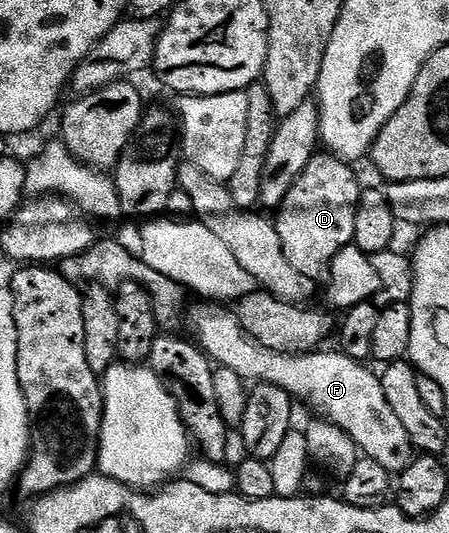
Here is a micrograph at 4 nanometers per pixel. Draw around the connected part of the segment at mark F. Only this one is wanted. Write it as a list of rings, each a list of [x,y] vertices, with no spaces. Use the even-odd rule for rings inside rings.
[[[204,303],[205,305],[197,305],[188,310],[187,313],[187,325],[189,321],[189,329],[194,333],[192,336],[195,338],[196,344],[199,346],[202,353],[205,354],[206,357],[212,359],[218,366],[223,368],[230,368],[231,371],[235,371],[237,375],[239,375],[245,383],[260,383],[262,385],[274,385],[275,387],[279,387],[283,391],[287,391],[289,396],[296,399],[298,402],[306,401],[307,404],[310,405],[313,409],[318,409],[320,416],[322,418],[328,419],[334,425],[337,425],[338,428],[343,430],[349,437],[354,441],[357,445],[358,450],[362,454],[365,453],[370,457],[371,460],[374,461],[375,464],[378,465],[381,469],[386,469],[387,472],[393,473],[393,475],[400,475],[407,466],[413,462],[415,456],[415,450],[413,448],[413,444],[411,443],[411,439],[407,435],[406,429],[403,427],[403,422],[398,419],[395,415],[395,411],[391,411],[391,403],[387,403],[387,395],[383,395],[383,387],[381,386],[380,376],[376,372],[372,373],[371,370],[365,369],[366,367],[362,362],[356,361],[355,359],[351,359],[347,354],[342,353],[340,351],[334,351],[334,353],[325,353],[326,351],[314,351],[312,353],[280,353],[279,351],[271,351],[267,347],[263,347],[258,343],[258,341],[249,336],[248,333],[245,332],[245,329],[239,322],[237,321],[236,314],[229,310],[228,308],[222,307],[217,303]]]

